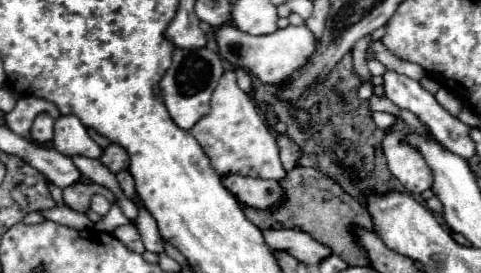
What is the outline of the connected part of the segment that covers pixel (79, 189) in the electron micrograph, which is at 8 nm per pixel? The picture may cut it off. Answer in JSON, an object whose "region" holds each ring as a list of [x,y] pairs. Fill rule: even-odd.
{"region":[[[76,183],[76,185],[66,187],[66,189],[64,189],[64,203],[66,203],[70,209],[78,211],[78,213],[86,213],[86,211],[90,209],[90,199],[92,199],[92,195],[96,195],[96,193],[104,193],[112,203],[116,203],[116,197],[114,197],[112,191],[108,191],[108,189],[100,187],[100,185],[94,185],[94,183],[90,183],[90,185]]]}

